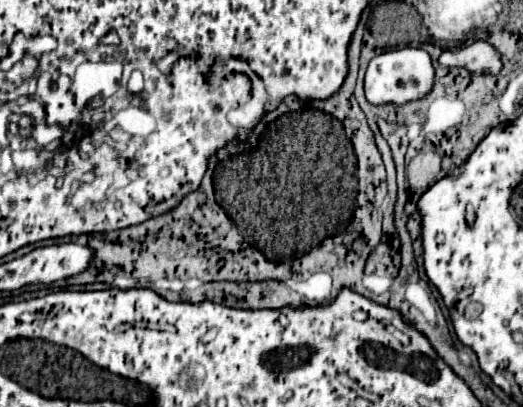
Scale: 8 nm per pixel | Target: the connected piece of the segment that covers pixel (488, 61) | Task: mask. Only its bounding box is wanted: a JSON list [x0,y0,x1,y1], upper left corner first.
[442,40,502,74]

